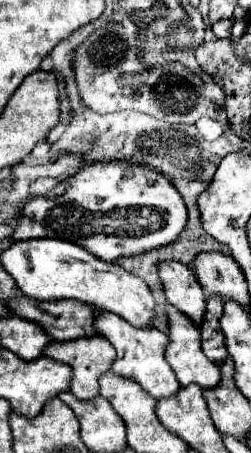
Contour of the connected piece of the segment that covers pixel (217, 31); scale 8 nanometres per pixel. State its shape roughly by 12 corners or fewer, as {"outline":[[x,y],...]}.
{"outline":[[220,19],[212,25],[218,39],[232,37],[232,19]]}

